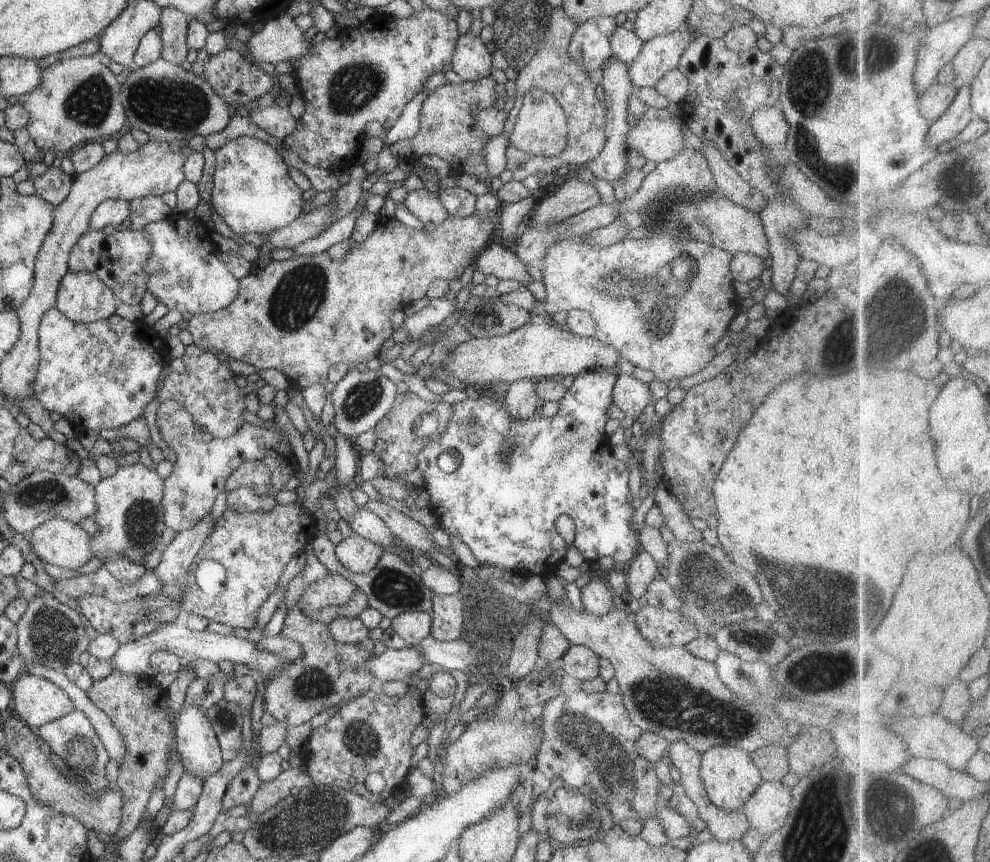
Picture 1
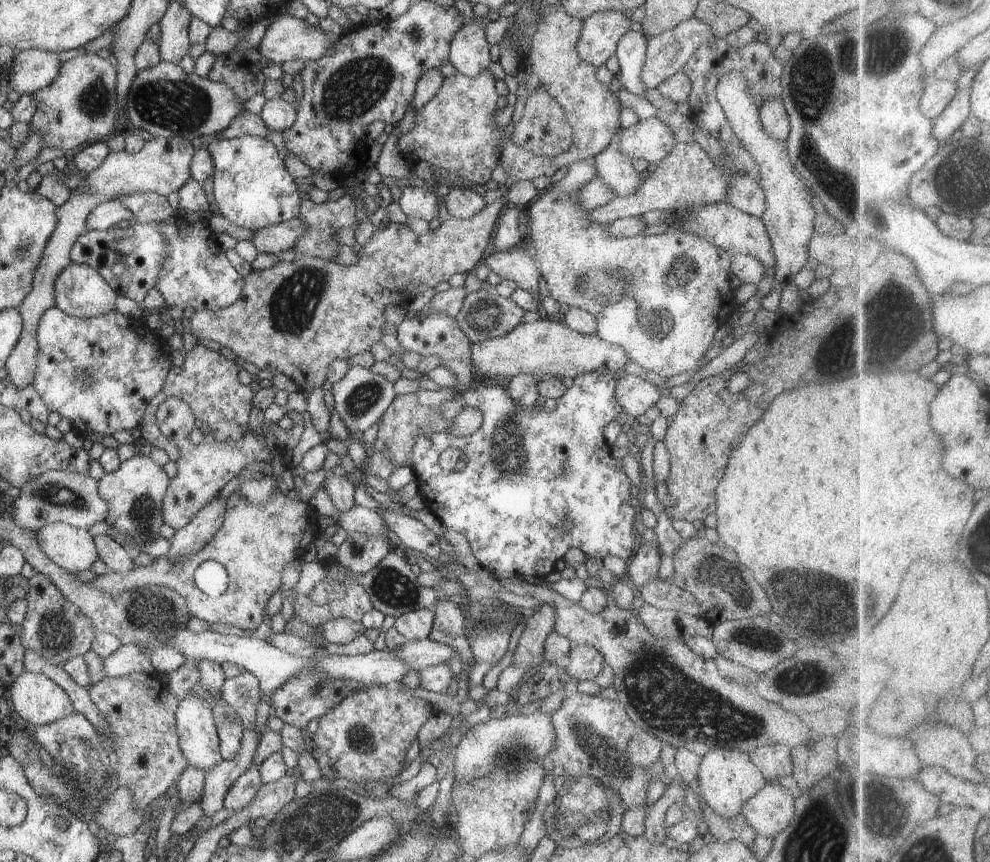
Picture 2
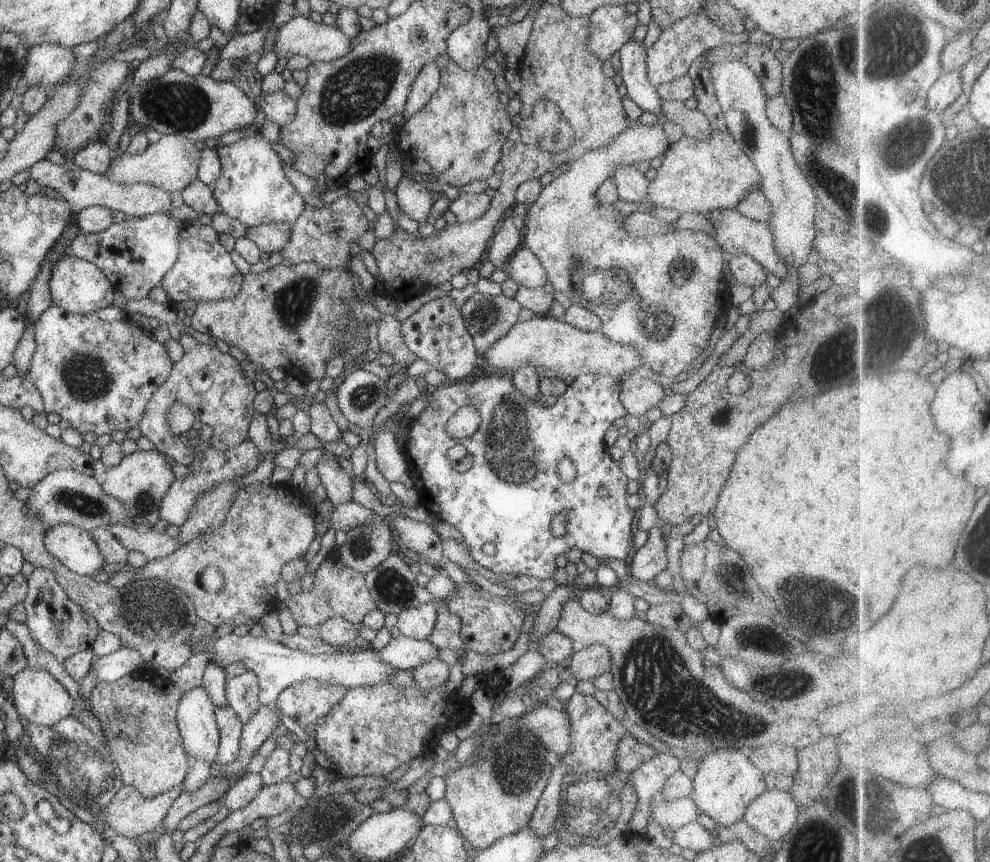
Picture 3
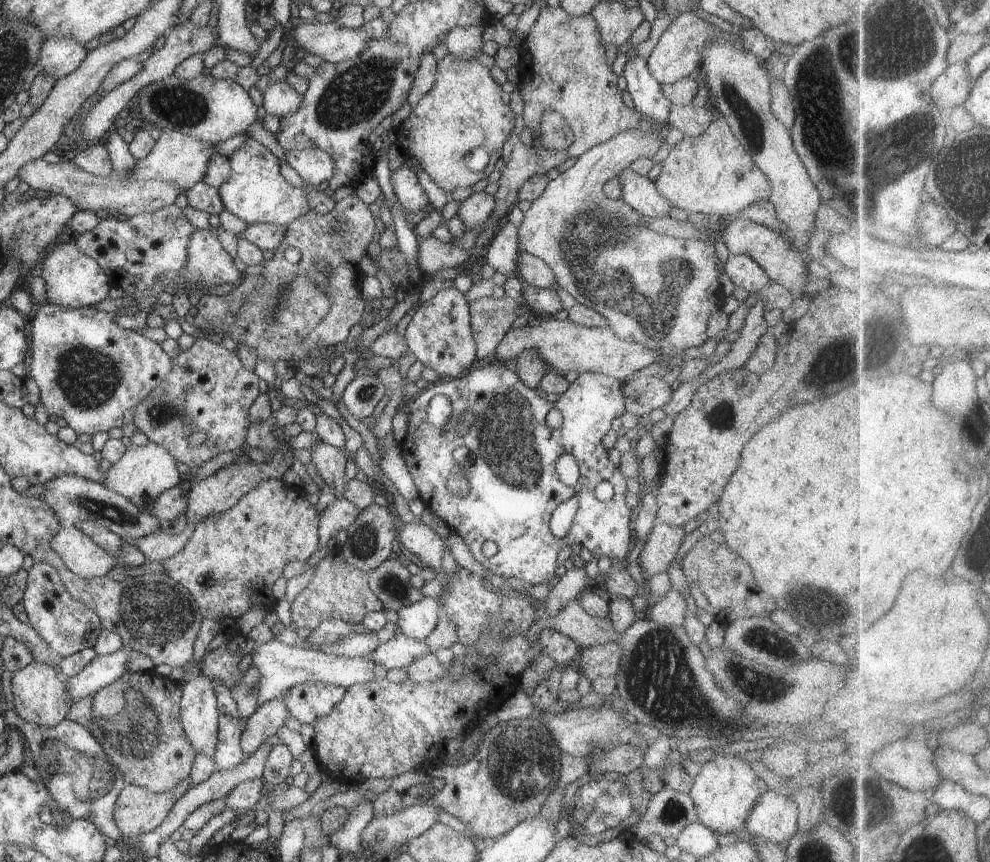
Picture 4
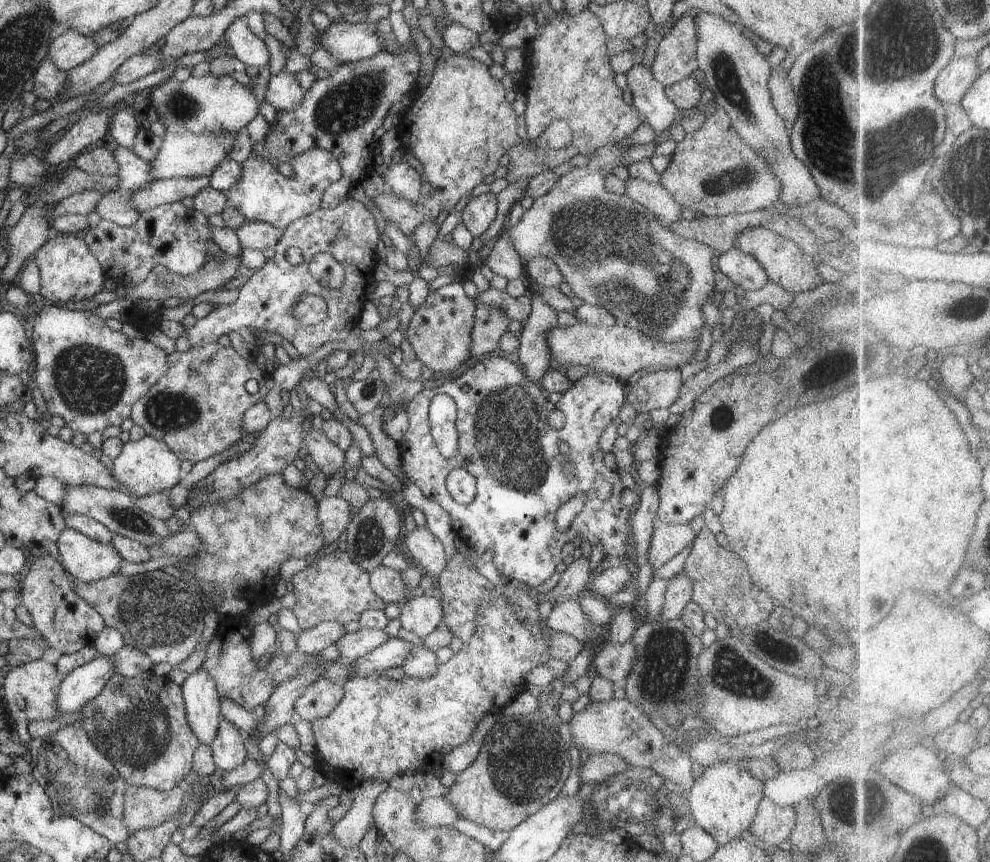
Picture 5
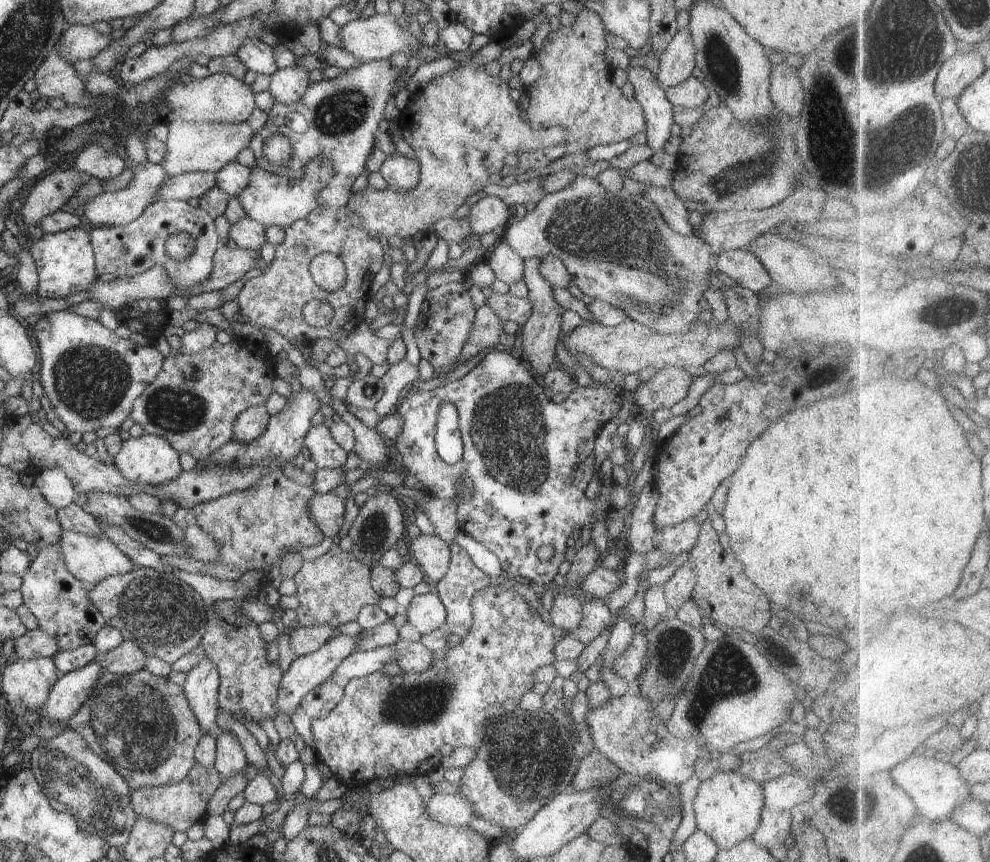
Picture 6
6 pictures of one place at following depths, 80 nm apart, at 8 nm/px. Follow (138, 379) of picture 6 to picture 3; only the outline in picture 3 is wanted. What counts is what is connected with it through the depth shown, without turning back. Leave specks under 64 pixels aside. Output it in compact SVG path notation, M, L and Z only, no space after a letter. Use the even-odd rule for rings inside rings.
M51 305L40 314L34 324L36 352L27 376L38 388L46 413L55 412L81 434L111 435L117 430L128 432L138 425L152 394L168 380L173 364L164 345L152 340L142 328L129 323L130 319L122 316L114 305L90 314L68 313Z

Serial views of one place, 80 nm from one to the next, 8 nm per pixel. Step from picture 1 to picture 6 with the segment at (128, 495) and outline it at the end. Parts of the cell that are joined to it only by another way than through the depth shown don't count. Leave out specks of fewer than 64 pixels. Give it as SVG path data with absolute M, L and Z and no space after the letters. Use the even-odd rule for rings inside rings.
M144 433L140 437L130 437L121 444L120 452L114 457L113 465L132 482L157 487L174 480L183 471L179 452L165 439Z

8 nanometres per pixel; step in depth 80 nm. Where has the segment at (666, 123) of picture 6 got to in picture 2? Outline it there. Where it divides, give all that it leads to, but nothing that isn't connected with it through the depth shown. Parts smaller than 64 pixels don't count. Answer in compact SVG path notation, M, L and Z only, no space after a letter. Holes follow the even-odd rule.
M626 32L616 48L616 58L620 63L618 80L623 89L640 98L650 92L642 79L642 68L646 62L647 40L640 32Z

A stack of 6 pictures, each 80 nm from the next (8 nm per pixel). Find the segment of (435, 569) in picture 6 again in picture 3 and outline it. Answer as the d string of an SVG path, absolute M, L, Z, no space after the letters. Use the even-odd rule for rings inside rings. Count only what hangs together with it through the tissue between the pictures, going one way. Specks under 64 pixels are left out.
M393 514L389 520L393 531L398 534L397 538L402 547L420 554L433 566L443 563L443 540L429 524Z

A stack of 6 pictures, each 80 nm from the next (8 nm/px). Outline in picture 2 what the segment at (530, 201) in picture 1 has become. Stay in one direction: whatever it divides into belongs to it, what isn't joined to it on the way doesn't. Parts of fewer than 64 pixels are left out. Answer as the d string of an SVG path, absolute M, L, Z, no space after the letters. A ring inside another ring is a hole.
M508 205L501 212L497 226L496 236L494 236L494 251L496 252L508 252L513 248L517 248L523 240L522 234L520 234L520 222L518 220L520 216L520 208L515 205Z

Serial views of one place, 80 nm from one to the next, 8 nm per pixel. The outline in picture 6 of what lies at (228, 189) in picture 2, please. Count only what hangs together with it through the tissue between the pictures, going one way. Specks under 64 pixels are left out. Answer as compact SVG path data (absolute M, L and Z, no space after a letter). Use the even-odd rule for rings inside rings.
M322 157L312 158L303 168L303 175L297 179L265 171L258 165L253 165L249 169L251 172L249 182L236 196L246 217L267 227L280 226L280 228L288 228L297 220L306 218L309 212L320 207L318 193L330 182L335 173L333 164Z

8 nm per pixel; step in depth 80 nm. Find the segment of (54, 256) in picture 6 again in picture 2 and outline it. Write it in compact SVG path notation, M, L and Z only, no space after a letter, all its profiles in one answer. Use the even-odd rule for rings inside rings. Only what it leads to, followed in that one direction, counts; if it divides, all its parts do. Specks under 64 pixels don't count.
M70 262L54 280L55 307L69 316L79 318L93 318L108 314L115 309L115 301L118 294L110 287L98 270L86 264Z

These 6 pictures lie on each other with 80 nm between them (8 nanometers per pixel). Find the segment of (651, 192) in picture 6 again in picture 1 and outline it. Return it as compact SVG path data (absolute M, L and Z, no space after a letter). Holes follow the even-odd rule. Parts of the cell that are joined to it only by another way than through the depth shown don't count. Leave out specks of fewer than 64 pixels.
M612 55L607 60L608 66L603 70L602 83L600 85L602 99L608 114L606 116L606 144L604 149L594 160L588 162L584 167L588 168L598 179L607 183L618 182L626 176L626 172L630 170L628 163L628 148L626 146L626 138L628 138L628 130L631 129L628 124L628 99L634 92L633 82L630 80L629 70L624 62L618 62L616 56Z

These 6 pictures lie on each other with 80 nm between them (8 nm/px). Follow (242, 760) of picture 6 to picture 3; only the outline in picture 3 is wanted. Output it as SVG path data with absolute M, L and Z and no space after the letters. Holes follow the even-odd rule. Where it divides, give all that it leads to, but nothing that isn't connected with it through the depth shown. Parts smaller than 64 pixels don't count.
M230 706L216 707L214 715L220 734L215 762L220 765L230 764L239 754L243 725Z

